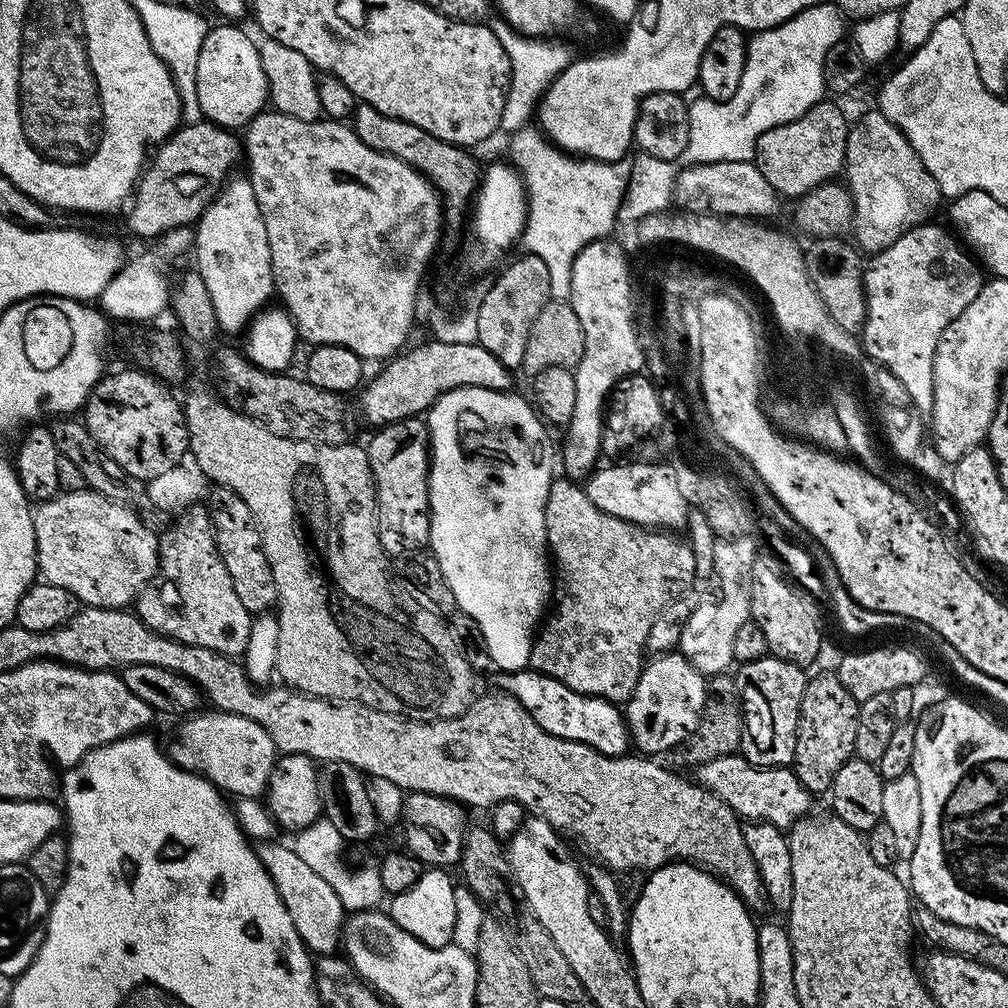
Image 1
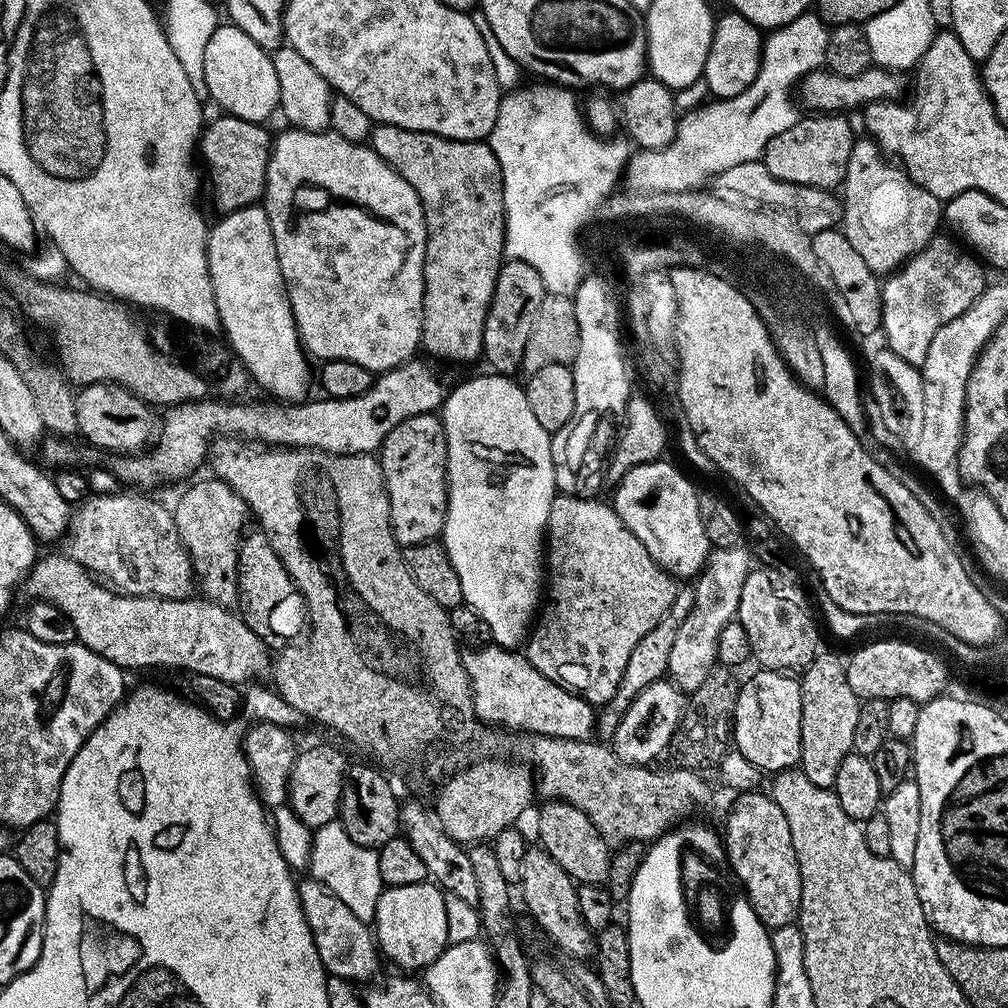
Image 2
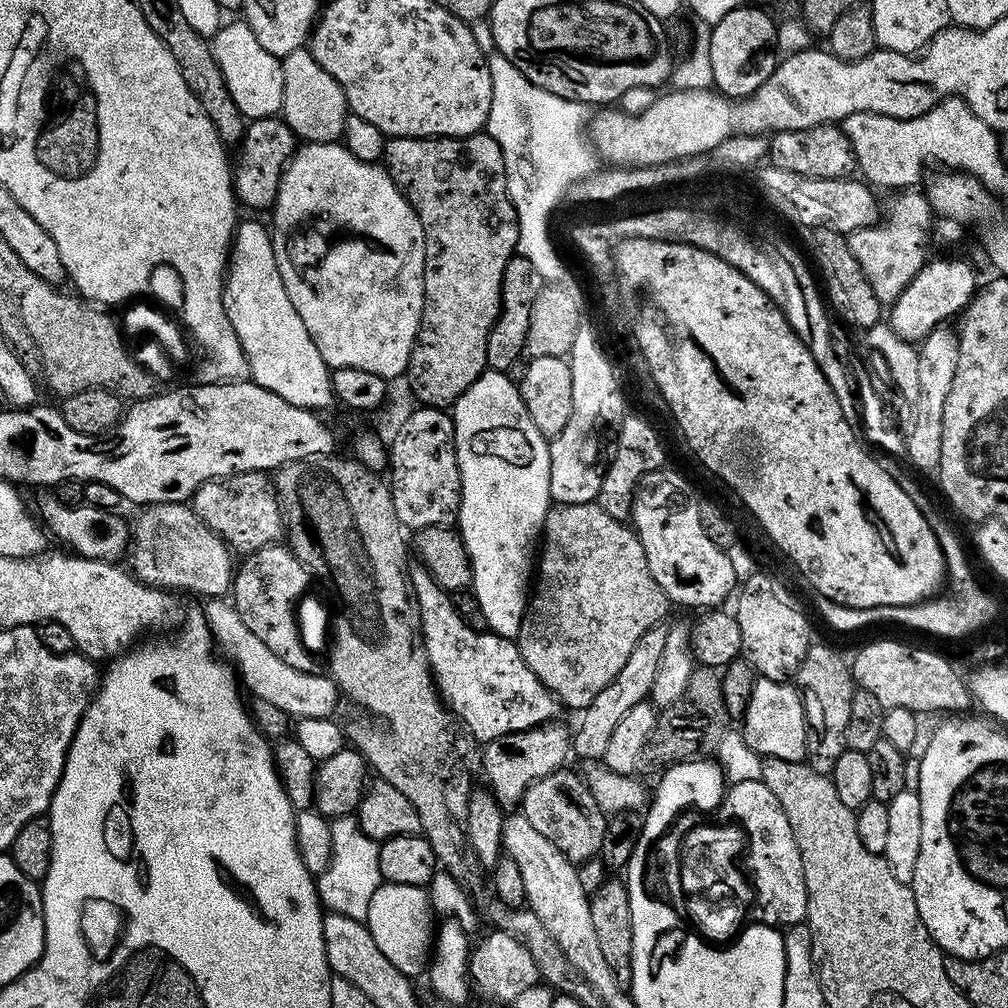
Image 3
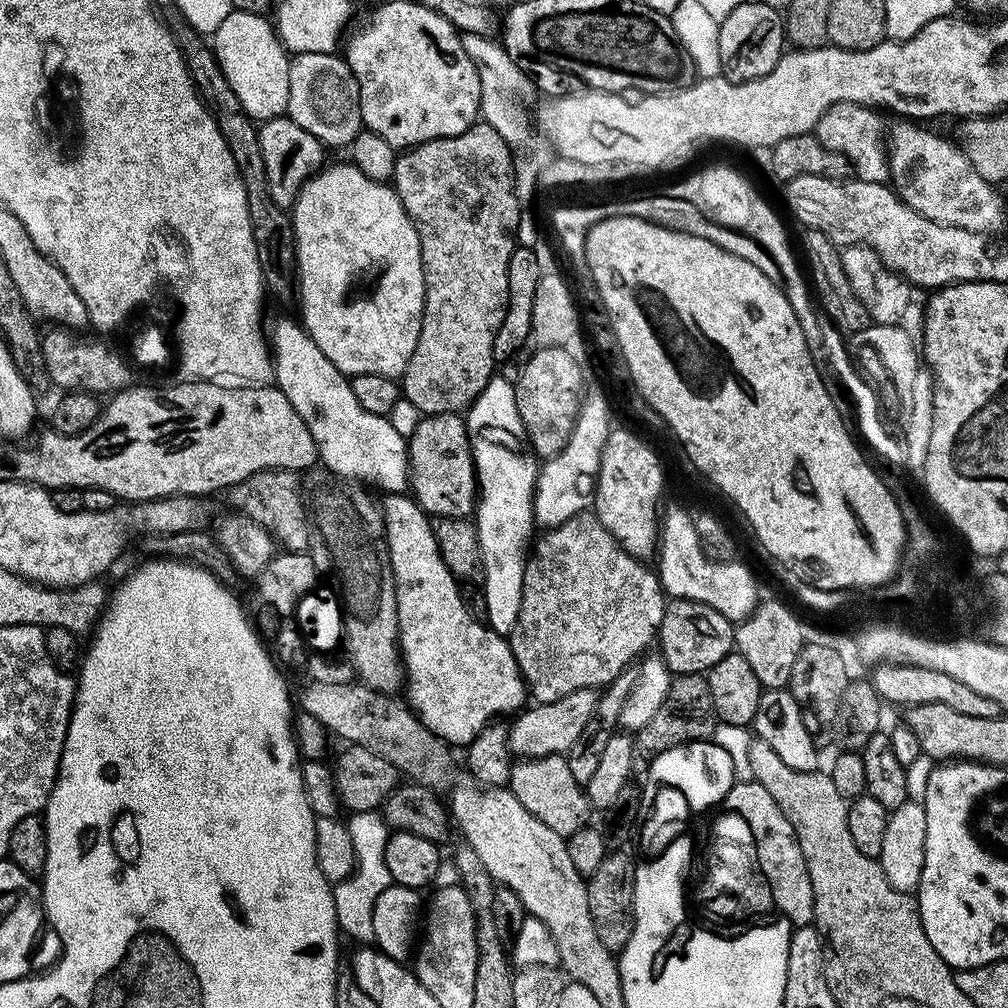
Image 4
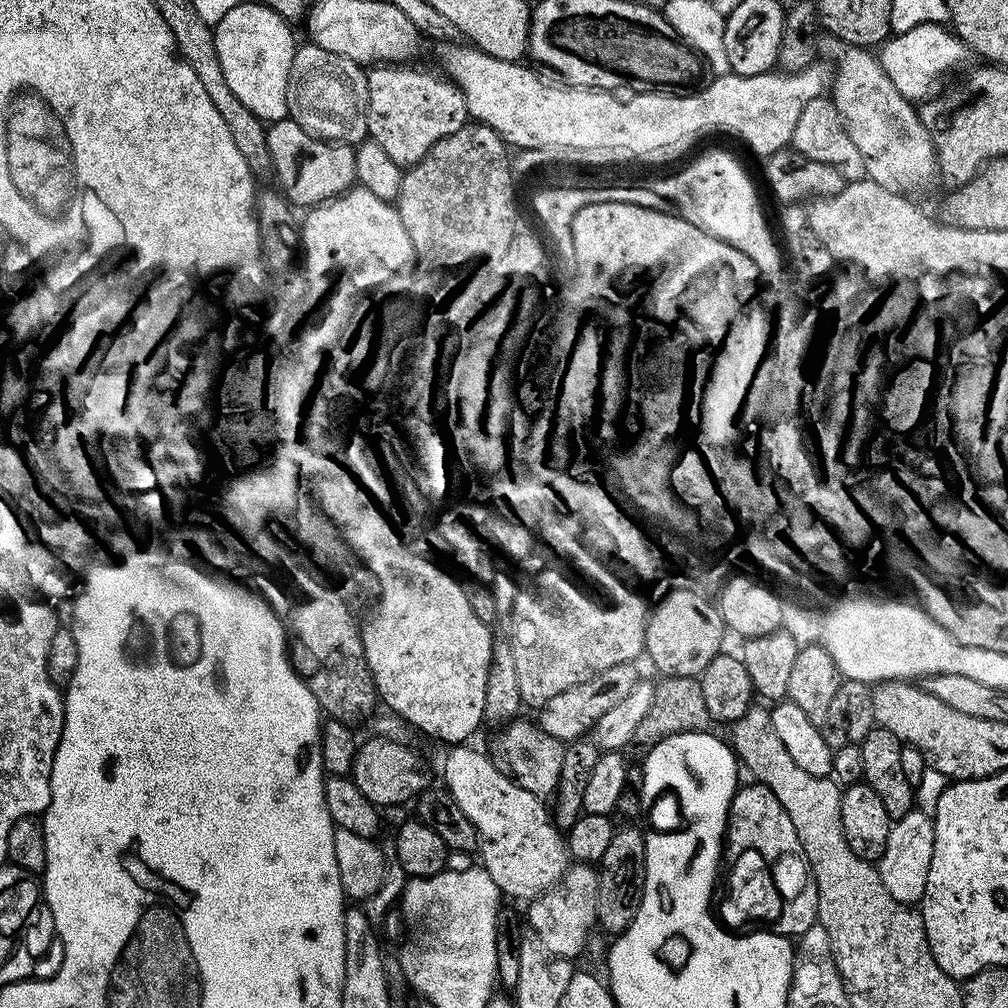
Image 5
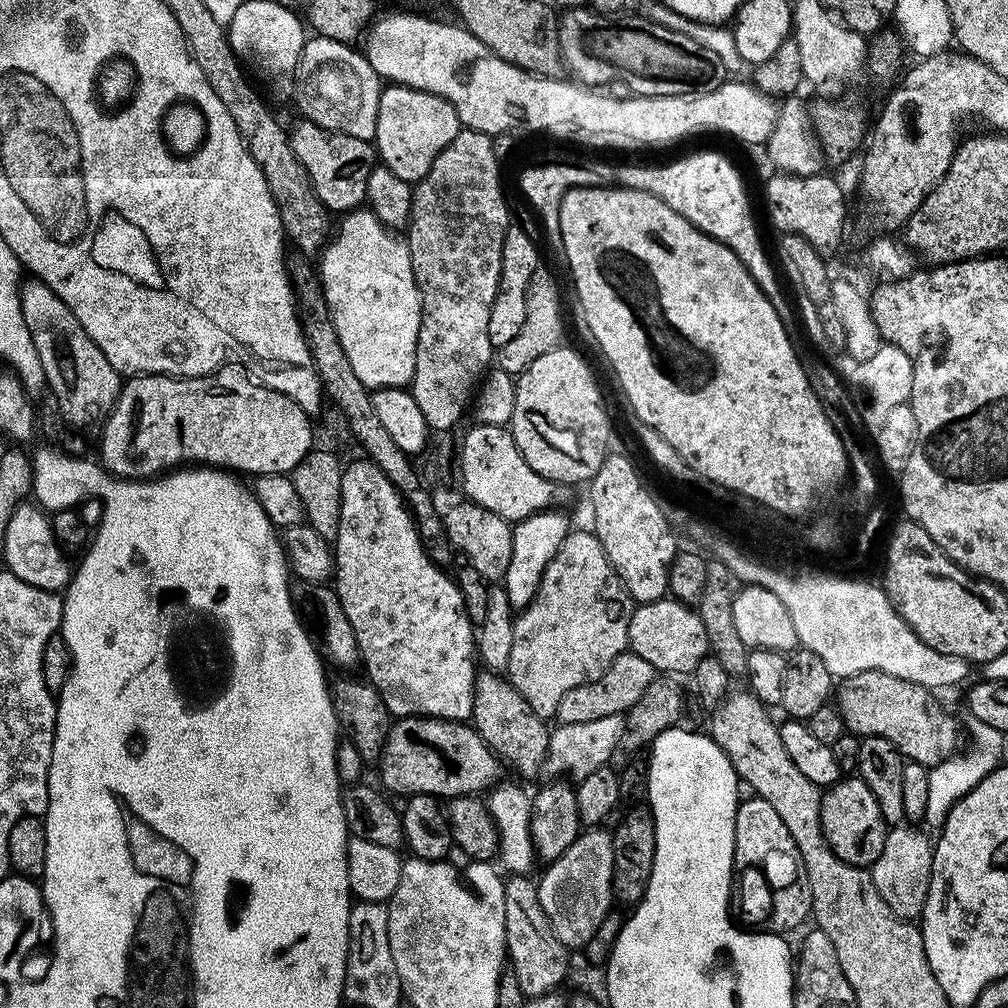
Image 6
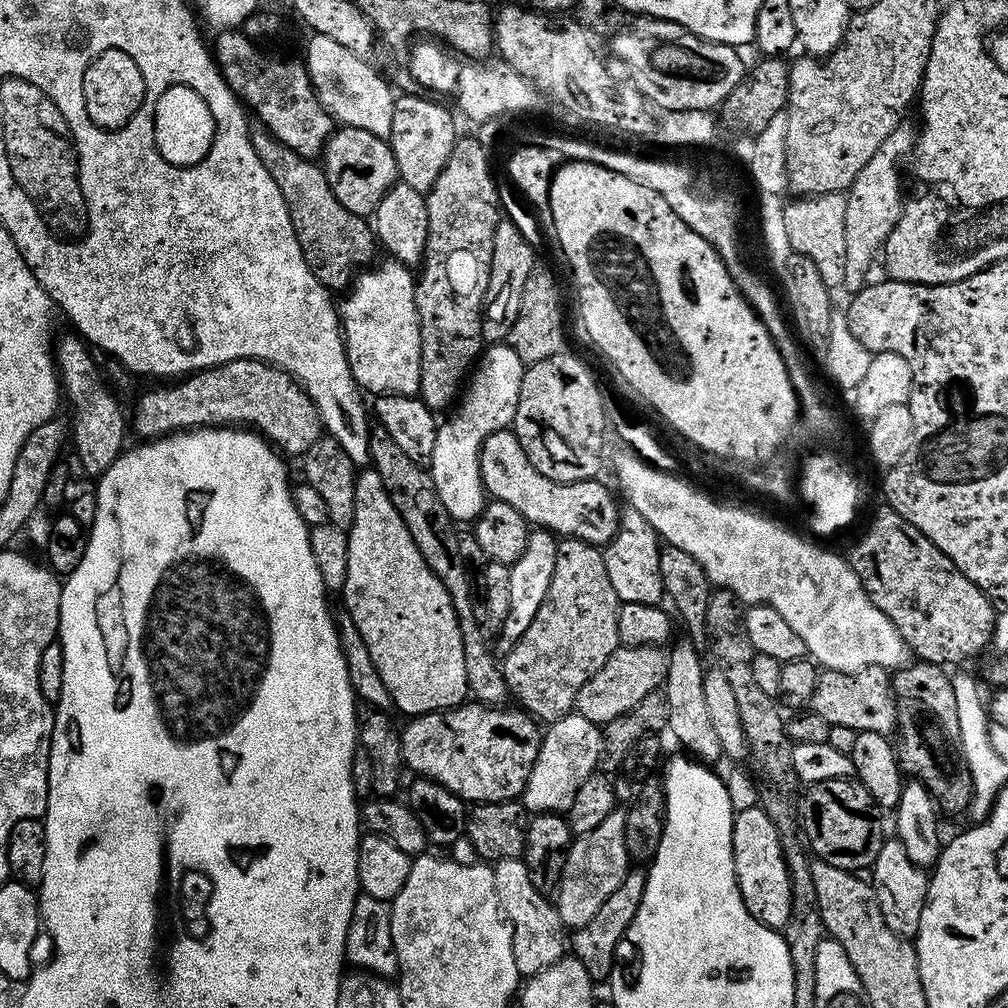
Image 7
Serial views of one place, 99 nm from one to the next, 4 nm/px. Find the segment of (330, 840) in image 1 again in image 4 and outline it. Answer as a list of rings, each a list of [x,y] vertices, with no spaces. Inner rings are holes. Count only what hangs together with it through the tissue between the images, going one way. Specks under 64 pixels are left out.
[[[360,811],[347,819],[348,833],[356,856],[356,868],[342,883],[333,887],[335,894],[335,916],[337,927],[356,940],[362,946],[374,942],[374,925],[372,918],[378,896],[392,883],[386,867],[386,842],[390,829],[379,811]]]

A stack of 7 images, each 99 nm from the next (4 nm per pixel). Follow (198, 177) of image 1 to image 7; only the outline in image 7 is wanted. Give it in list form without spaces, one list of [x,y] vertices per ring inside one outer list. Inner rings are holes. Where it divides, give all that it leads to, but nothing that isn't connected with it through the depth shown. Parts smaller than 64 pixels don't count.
[[[337,127],[324,144],[322,167],[330,182],[330,190],[334,190],[334,198],[338,198],[350,214],[365,218],[371,217],[378,202],[382,202],[385,194],[398,183],[392,147],[385,137],[370,134],[370,130]]]

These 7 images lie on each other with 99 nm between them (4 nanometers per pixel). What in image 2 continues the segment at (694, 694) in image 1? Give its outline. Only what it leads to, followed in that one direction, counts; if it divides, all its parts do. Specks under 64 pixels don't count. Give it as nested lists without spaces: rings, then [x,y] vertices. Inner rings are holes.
[[[665,678],[646,686],[646,690],[642,690],[642,694],[630,702],[630,710],[622,714],[622,722],[618,722],[618,730],[614,730],[610,741],[613,754],[627,764],[651,765],[656,762],[652,760],[667,753],[668,744],[674,738],[685,711],[685,693],[671,679]]]

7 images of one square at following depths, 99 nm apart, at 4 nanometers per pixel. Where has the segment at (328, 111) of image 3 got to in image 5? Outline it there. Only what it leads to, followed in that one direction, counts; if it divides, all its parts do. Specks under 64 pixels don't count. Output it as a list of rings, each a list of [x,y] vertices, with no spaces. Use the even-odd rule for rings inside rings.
[[[311,42],[301,43],[290,66],[286,98],[289,117],[311,136],[353,146],[368,136],[368,73],[342,54],[330,54]]]

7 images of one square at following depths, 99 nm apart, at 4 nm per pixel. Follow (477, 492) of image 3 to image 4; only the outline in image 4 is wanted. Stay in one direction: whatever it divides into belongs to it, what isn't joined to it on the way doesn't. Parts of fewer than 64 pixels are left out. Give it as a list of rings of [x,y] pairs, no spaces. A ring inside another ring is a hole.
[[[500,374],[493,375],[486,390],[482,390],[482,394],[478,394],[478,398],[473,402],[471,408],[467,409],[466,423],[472,461],[476,467],[478,499],[474,509],[474,523],[480,543],[480,553],[484,559],[482,585],[484,584],[484,604],[488,607],[486,623],[496,632],[510,634],[514,630],[514,622],[518,622],[518,610],[522,602],[524,567],[528,565],[530,545],[534,540],[532,495],[536,489],[538,457],[528,442],[524,423],[518,414],[516,389],[511,379],[503,380]]]

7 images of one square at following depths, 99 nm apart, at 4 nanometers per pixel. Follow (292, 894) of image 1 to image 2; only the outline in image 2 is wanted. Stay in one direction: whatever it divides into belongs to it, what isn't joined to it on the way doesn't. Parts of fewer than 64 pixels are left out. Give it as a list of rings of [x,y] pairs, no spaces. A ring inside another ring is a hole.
[[[301,879],[297,888],[302,914],[306,918],[306,926],[310,926],[312,931],[314,946],[324,963],[325,973],[341,976],[347,982],[370,979],[379,970],[381,960],[373,929],[356,918],[345,903],[316,879]]]

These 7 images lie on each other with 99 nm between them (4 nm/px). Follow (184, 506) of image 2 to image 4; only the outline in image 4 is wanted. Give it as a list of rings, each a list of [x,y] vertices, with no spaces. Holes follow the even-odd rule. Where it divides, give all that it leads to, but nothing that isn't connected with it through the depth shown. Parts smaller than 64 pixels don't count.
[[[264,471],[255,473],[227,489],[226,496],[241,516],[249,516],[258,526],[262,526],[272,539],[279,542],[289,552],[308,552],[314,533],[310,527],[308,514],[302,495],[302,480],[295,471]]]

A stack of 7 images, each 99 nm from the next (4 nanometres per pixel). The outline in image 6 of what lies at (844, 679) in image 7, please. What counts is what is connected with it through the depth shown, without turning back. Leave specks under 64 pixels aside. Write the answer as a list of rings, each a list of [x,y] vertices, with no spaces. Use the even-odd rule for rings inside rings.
[[[859,672],[841,684],[844,685],[835,689],[834,704],[840,709],[849,733],[861,738],[886,738],[886,742],[894,742],[905,761],[920,763],[927,769],[957,755],[961,744],[955,718],[938,701],[932,700],[933,693],[921,684],[885,672]]]

